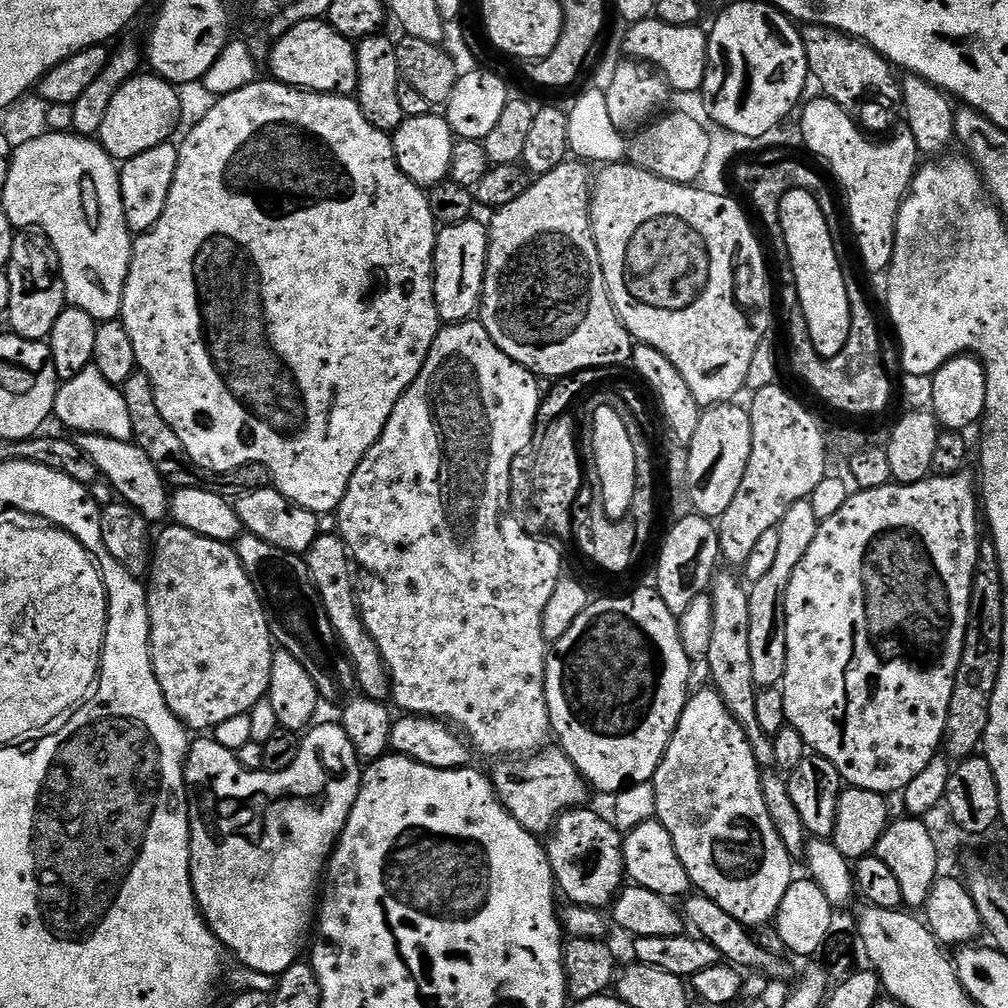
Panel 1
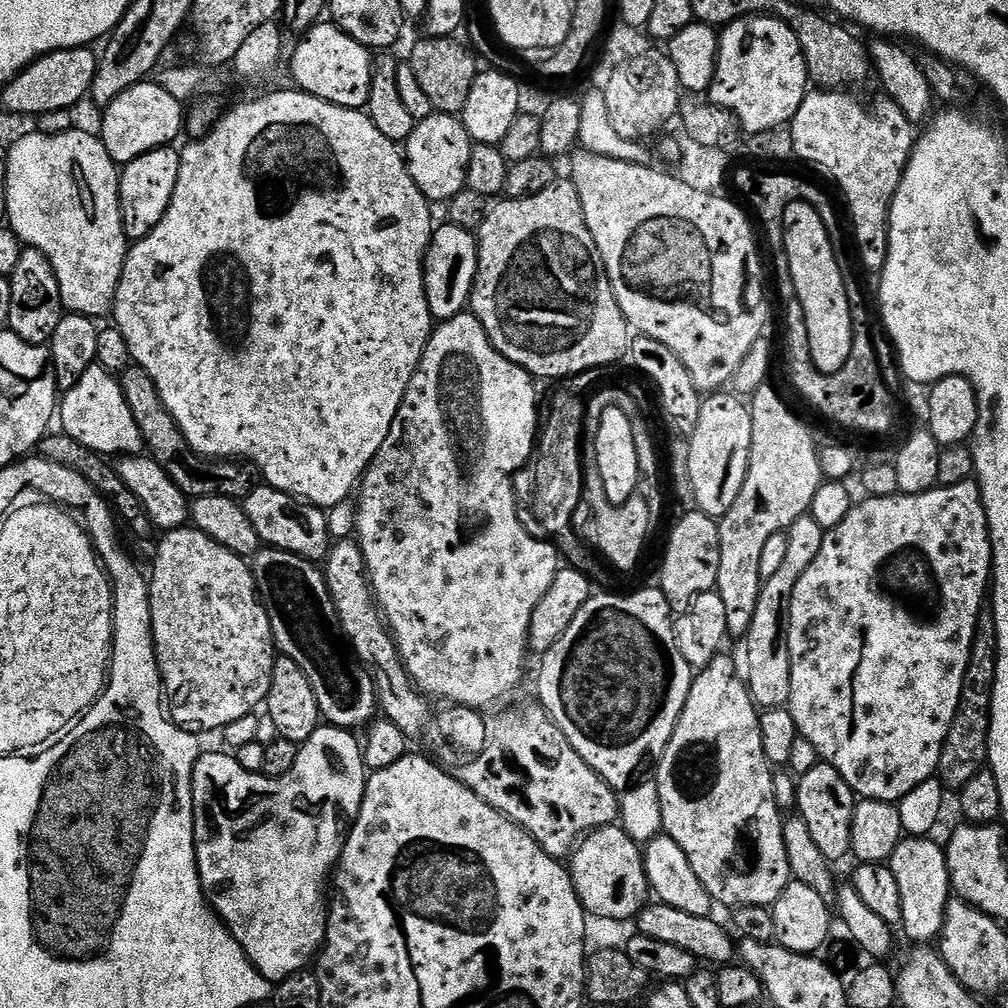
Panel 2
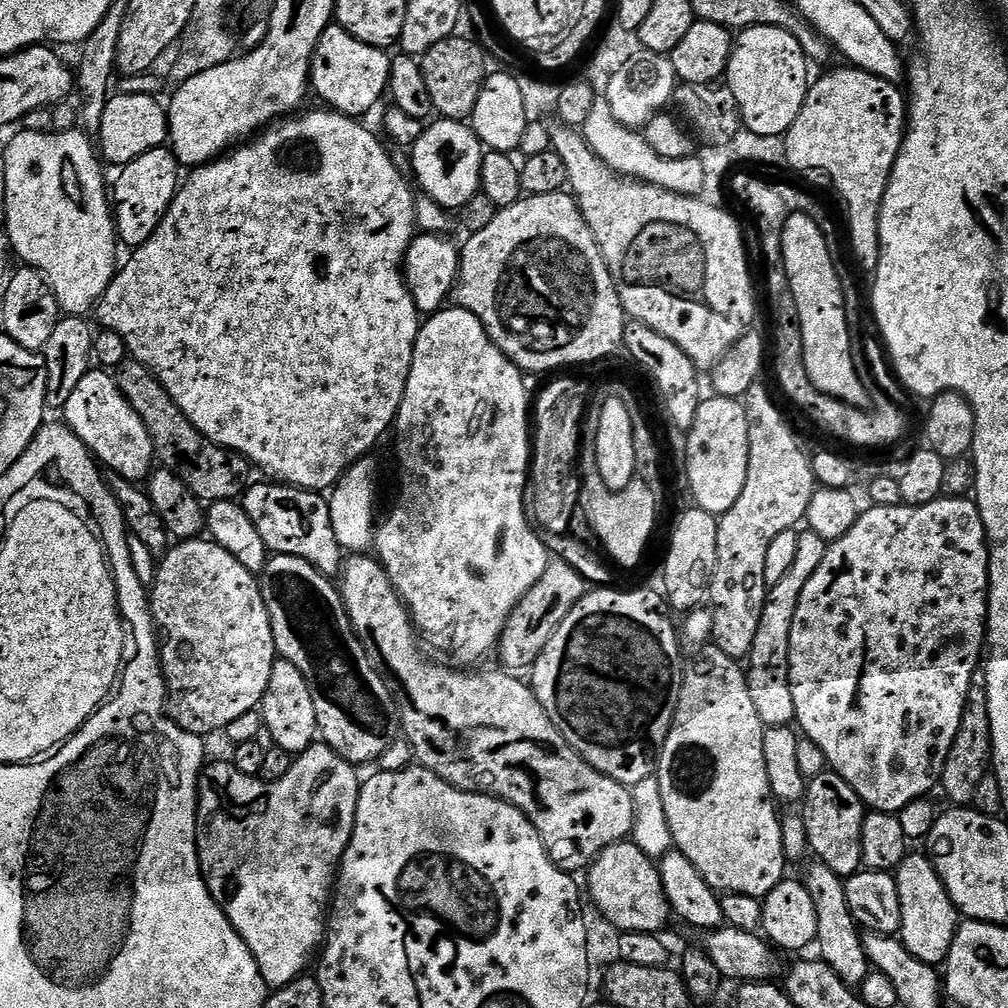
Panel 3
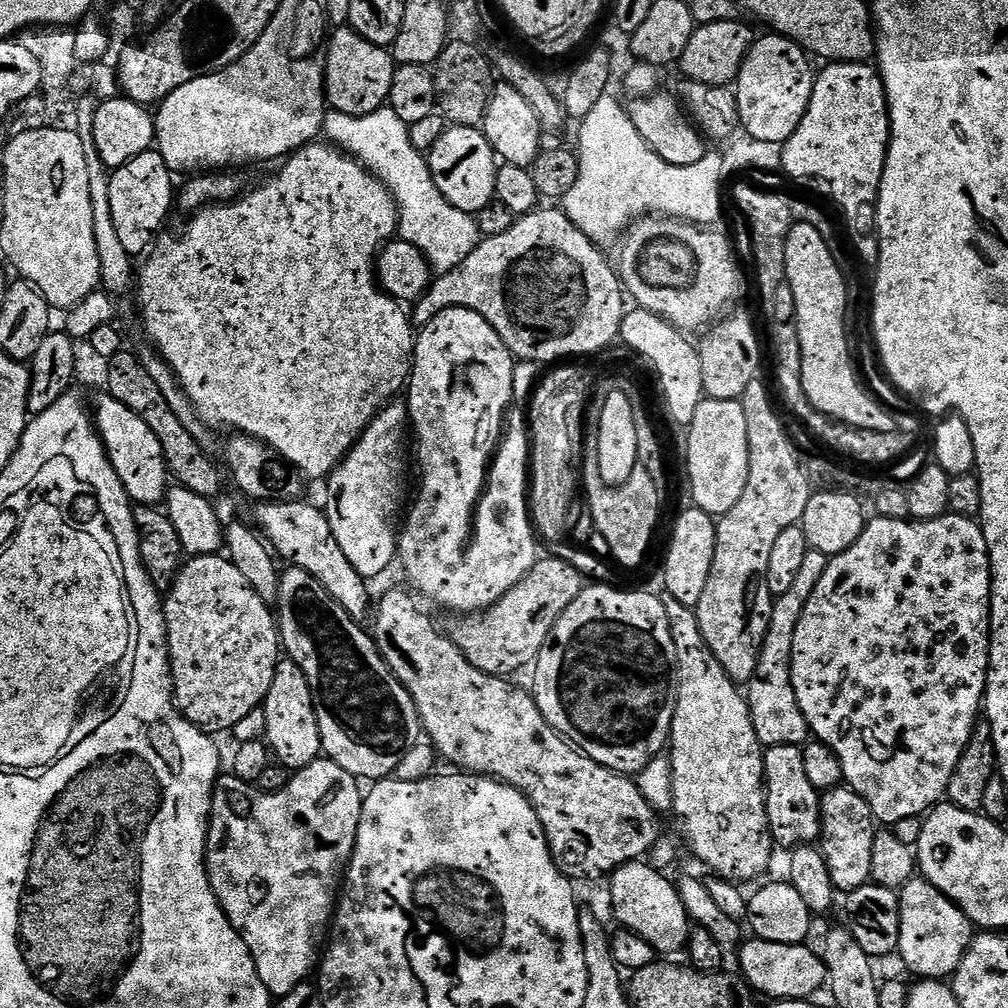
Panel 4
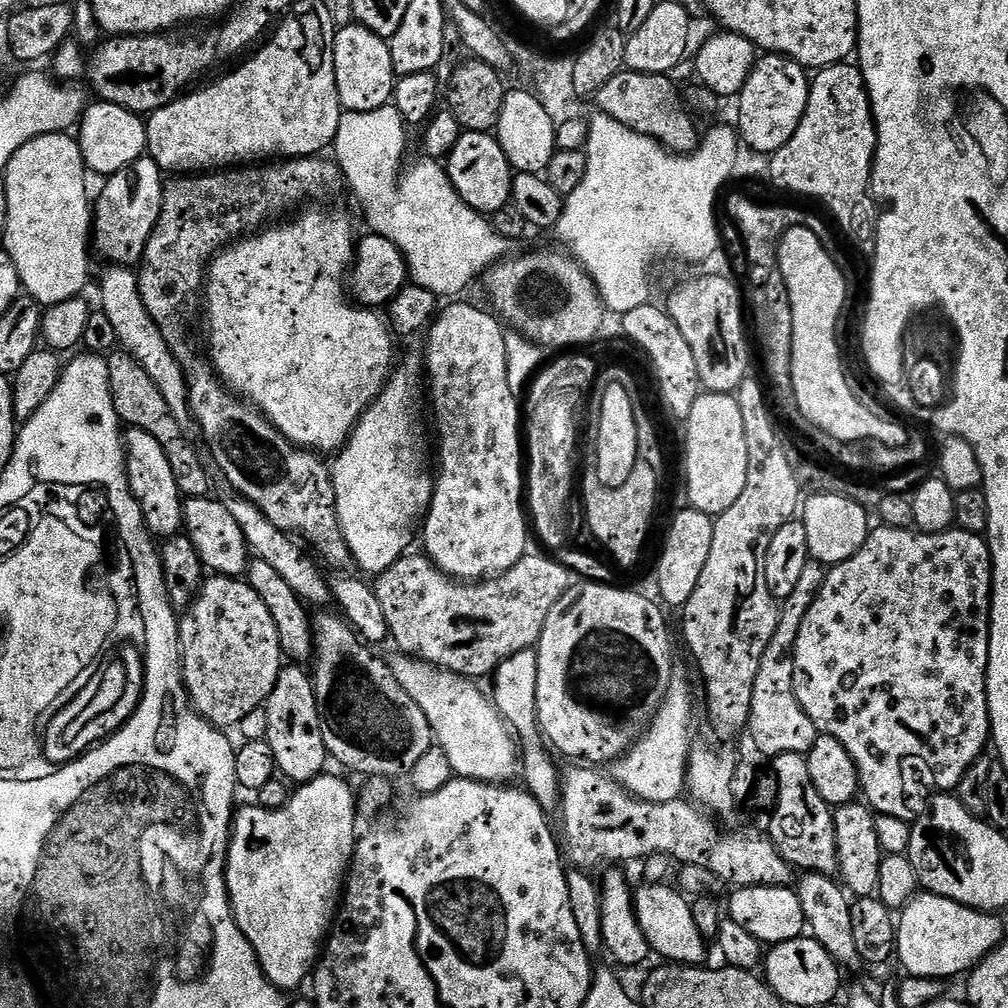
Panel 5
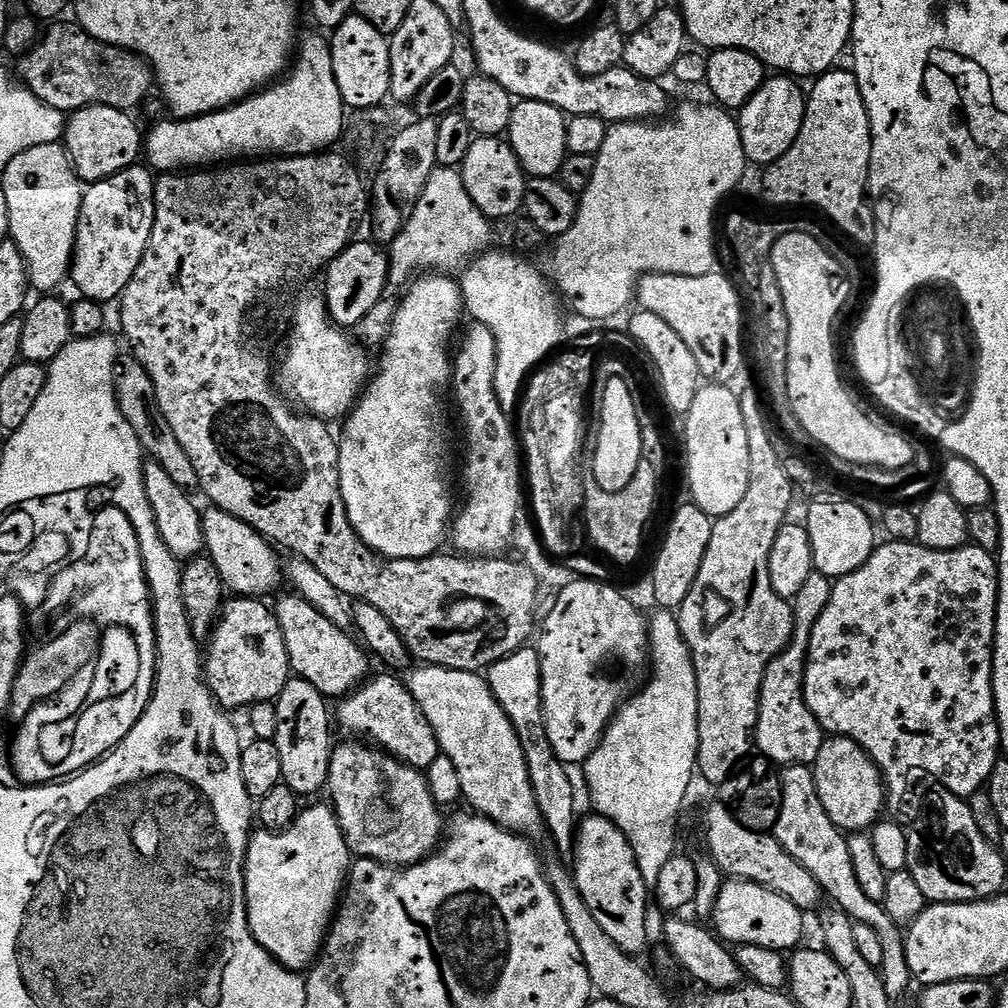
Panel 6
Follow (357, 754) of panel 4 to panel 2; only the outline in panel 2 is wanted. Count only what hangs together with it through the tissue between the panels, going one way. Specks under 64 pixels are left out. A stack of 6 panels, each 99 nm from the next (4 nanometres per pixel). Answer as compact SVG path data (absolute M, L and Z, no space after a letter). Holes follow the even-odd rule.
M267 546L261 547L256 553L250 567L256 580L256 591L260 593L260 603L264 605L270 618L272 638L276 642L279 655L290 658L302 669L302 674L306 674L314 689L314 698L318 698L321 717L333 728L357 730L356 728L363 729L371 724L378 712L376 687L372 675L356 659L344 639L344 631L340 628L340 619L330 598L323 571L313 561L284 552L281 548Z

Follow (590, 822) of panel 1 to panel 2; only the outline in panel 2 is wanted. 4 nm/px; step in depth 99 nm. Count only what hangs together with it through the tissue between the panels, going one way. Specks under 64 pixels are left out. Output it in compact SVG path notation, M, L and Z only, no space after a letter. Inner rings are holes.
M619 823L607 824L604 828L595 828L592 832L587 833L575 845L570 856L571 860L570 871L574 890L589 917L597 916L600 920L628 920L628 922L632 922L649 903L650 889L644 873L644 854L641 845L636 844L634 838L630 838L630 834L626 834Z

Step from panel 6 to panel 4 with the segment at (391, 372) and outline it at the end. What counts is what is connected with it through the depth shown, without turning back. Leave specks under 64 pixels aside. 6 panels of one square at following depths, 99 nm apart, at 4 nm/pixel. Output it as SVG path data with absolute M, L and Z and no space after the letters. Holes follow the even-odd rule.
M389 402L381 408L378 415L376 415L370 423L366 426L366 430L348 455L340 461L340 465L332 472L331 476L327 477L326 484L328 484L328 508L326 507L326 515L330 522L330 530L334 530L334 538L338 542L338 546L342 546L342 554L346 554L346 558L350 558L350 566L354 566L354 570L358 570L358 574L365 578L373 578L372 576L380 576L387 570L398 556L398 520L395 516L401 515L404 504L404 487L408 484L408 456L410 460L410 452L404 449L404 439L410 436L410 421L408 419L408 405L404 402Z

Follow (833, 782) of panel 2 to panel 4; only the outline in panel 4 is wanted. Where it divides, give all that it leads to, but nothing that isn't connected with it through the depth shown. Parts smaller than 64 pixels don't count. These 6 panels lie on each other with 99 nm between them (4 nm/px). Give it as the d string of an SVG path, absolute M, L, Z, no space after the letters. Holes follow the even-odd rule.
M847 786L827 789L820 797L820 823L822 827L818 849L825 858L830 882L833 883L835 891L847 894L869 883L872 879L872 850L878 828L866 798L862 798L853 788Z

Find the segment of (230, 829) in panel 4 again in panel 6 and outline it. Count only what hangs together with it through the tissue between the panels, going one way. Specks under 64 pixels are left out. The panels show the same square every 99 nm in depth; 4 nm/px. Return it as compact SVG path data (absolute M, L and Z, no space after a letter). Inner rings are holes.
M327 803L305 807L296 821L283 832L253 831L244 859L244 889L248 925L254 938L283 968L303 973L316 963L328 938L350 871L350 853L336 813Z

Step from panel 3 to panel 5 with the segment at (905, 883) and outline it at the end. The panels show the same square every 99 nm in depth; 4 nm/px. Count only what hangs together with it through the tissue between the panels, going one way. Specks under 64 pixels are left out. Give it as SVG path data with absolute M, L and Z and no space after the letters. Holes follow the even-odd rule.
M924 892L912 897L898 916L896 951L900 964L909 976L944 980L960 976L982 963L998 945L1005 943L1004 924L999 915L980 912L950 898Z

